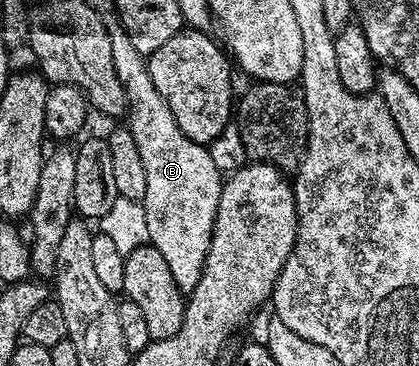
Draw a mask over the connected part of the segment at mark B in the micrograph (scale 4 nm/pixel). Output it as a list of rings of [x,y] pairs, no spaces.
[[[111,24],[109,30],[116,75],[126,88],[128,128],[132,139],[136,139],[136,147],[140,147],[144,171],[148,175],[148,188],[140,202],[148,223],[148,241],[164,255],[172,279],[176,279],[176,287],[180,287],[183,295],[188,295],[196,283],[200,283],[204,271],[224,173],[212,163],[207,146],[188,139],[188,135],[180,131],[176,115],[172,115],[164,95],[160,95],[156,83],[152,83],[147,58],[132,47],[132,39],[128,39],[121,25]]]

